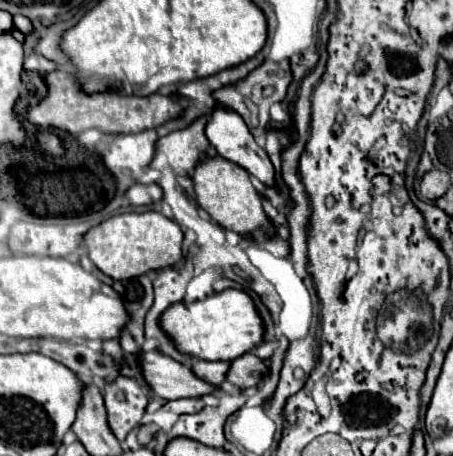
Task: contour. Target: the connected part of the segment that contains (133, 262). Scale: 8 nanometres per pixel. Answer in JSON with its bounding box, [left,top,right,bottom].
[84,212,184,280]

